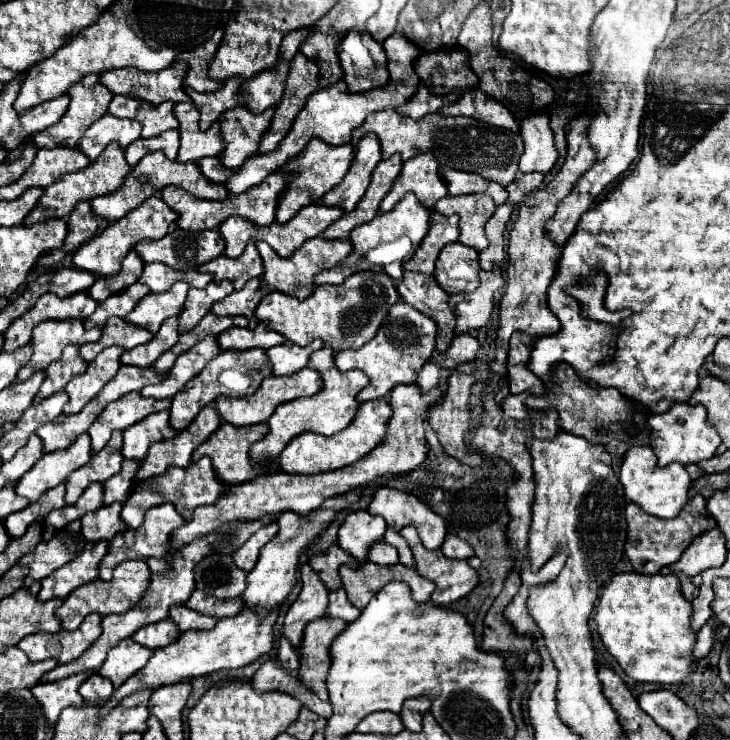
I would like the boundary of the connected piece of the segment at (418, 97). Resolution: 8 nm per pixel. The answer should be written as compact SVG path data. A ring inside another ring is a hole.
M418 86L418 92L410 100L406 100L400 108L396 108L396 112L404 114L404 116L410 116L410 118L422 118L426 112L438 110L442 106L442 100L444 98L440 98L440 96L434 98L434 96L426 94L424 88Z

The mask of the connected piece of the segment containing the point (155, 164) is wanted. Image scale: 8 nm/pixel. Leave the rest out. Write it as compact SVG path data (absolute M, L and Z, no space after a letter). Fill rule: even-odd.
M150 152L150 154L146 154L146 156L132 168L132 172L126 176L124 184L118 188L118 192L108 194L108 196L102 196L102 198L94 198L94 200L90 202L92 214L94 214L96 218L116 222L116 220L120 220L122 216L126 216L130 210L138 208L146 198L158 194L164 186L170 186L170 184L182 186L182 190L186 190L186 192L190 192L190 194L194 194L196 198L202 198L202 200L224 200L224 198L228 196L226 188L224 188L222 184L214 184L214 182L210 182L208 178L204 178L194 162L186 162L186 164L182 164L182 162L172 162L172 160L168 160L162 152Z

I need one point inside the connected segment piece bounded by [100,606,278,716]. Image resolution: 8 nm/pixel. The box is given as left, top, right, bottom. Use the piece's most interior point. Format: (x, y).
(234, 642)

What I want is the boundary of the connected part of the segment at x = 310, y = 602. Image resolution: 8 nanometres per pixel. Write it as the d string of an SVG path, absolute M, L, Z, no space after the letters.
M308 562L300 568L300 580L302 590L296 602L288 608L284 620L284 636L294 644L294 648L298 648L302 642L304 626L316 618L322 618L328 608L328 590L322 586L322 580Z

